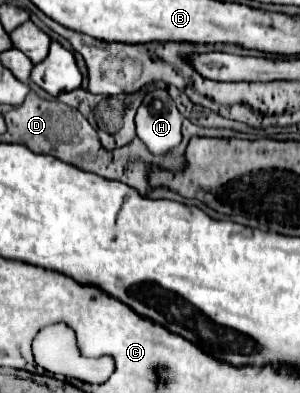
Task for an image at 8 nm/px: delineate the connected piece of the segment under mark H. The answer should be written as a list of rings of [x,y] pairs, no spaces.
[[[154,90],[144,96],[136,114],[136,134],[156,156],[166,156],[182,142],[184,116],[166,90]]]

